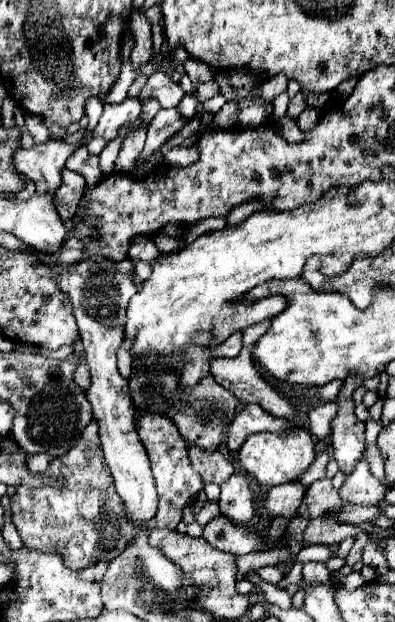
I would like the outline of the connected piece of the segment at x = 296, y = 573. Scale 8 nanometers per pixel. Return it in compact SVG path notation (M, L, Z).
M296 563L292 566L289 576L282 579L280 584L277 584L276 587L284 589L289 584L296 584L302 578L302 563Z

